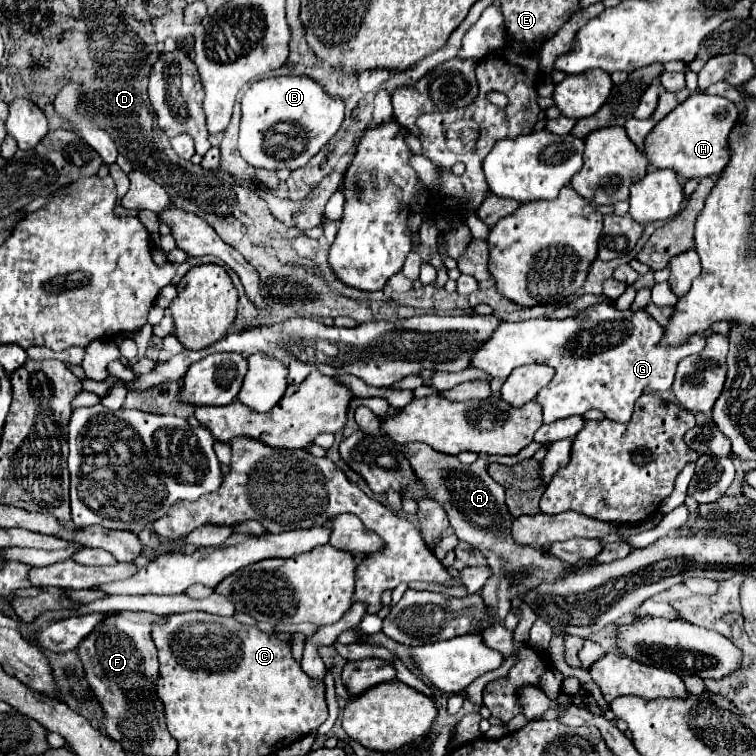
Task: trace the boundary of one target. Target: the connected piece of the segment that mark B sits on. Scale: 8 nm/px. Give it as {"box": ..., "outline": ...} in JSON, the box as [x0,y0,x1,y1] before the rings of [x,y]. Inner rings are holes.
{"box":[238,75,344,169],"outline":[[[278,75],[254,81],[242,97],[242,121],[238,149],[240,155],[254,167],[266,169],[298,169],[304,167],[340,129],[344,121],[344,103],[340,97],[332,97],[326,89],[306,75]],[[276,123],[294,123],[306,131],[304,149],[286,149],[286,145],[276,145],[270,135]]]}

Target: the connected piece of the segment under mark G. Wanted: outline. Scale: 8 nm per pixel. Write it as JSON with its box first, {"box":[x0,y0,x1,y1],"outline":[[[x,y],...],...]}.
{"box":[470,303,706,425],"outline":[[[598,303],[590,305],[586,311],[580,311],[574,317],[568,319],[528,319],[520,323],[500,323],[490,341],[486,345],[478,347],[478,353],[470,359],[470,367],[482,369],[490,377],[500,377],[506,379],[516,367],[528,365],[528,363],[544,363],[552,367],[554,379],[536,395],[538,405],[542,405],[542,415],[544,415],[544,425],[550,425],[558,419],[570,417],[570,415],[584,415],[588,409],[600,409],[608,419],[618,421],[618,423],[628,423],[632,417],[632,409],[636,399],[644,391],[660,393],[672,387],[676,365],[680,359],[700,353],[706,341],[698,335],[688,339],[684,345],[678,347],[662,347],[658,345],[662,337],[662,327],[644,311],[632,313],[630,309],[618,311],[614,303]]]}

